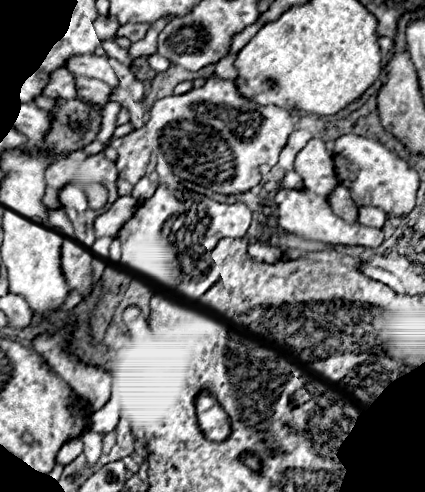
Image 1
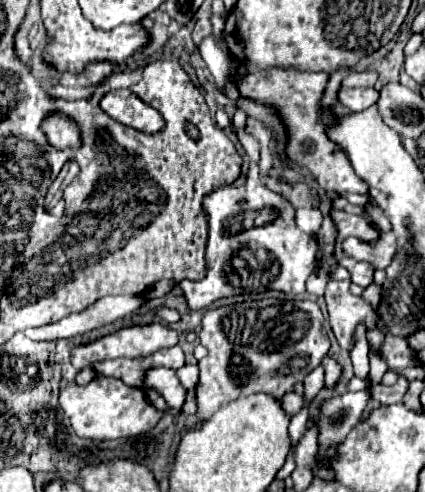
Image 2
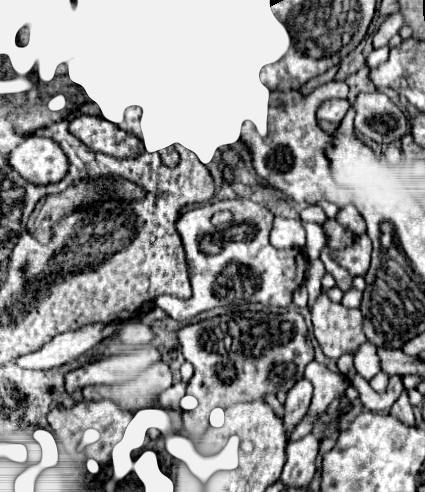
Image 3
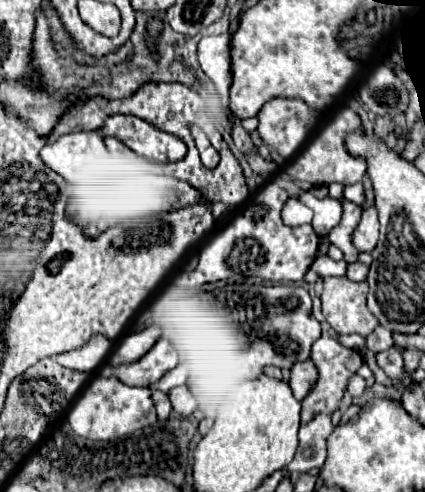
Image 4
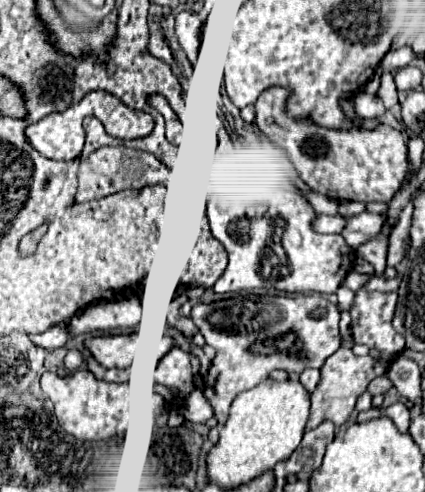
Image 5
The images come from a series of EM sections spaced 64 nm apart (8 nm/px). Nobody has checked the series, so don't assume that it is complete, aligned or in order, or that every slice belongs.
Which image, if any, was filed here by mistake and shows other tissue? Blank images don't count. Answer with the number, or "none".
none

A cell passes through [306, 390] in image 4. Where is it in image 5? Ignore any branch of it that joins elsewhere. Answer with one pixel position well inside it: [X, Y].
[310, 379]

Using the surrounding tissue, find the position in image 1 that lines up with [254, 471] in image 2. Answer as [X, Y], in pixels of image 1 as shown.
[288, 40]

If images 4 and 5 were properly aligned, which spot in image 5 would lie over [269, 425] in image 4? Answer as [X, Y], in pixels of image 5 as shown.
[271, 429]

